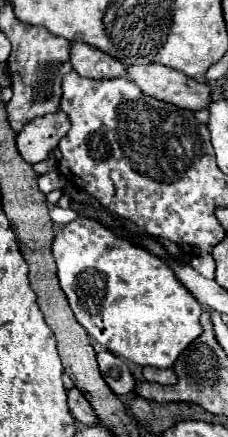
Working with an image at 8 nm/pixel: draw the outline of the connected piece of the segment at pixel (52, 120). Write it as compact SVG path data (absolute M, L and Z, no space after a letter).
M60 110L56 114L46 114L44 118L34 118L24 126L24 130L18 134L16 144L20 156L28 164L36 164L46 160L50 150L54 150L70 130L68 116Z

